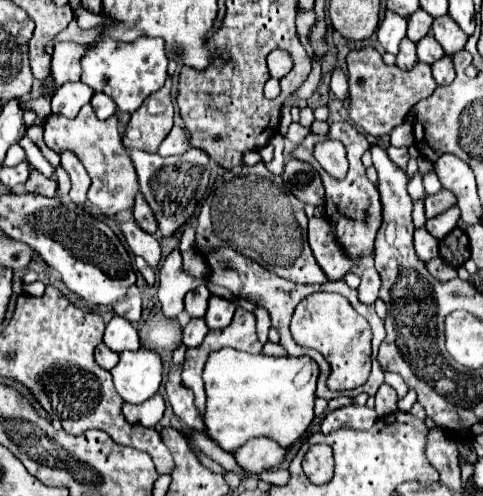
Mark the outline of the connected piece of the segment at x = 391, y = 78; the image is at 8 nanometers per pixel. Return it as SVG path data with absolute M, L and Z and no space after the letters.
M362 46L358 50L352 50L346 58L346 64L350 82L350 98L346 104L346 112L362 132L375 137L390 134L396 126L406 120L410 108L416 102L428 98L432 90L438 86L432 76L432 68L428 64L416 62L412 70L386 66L374 46Z

